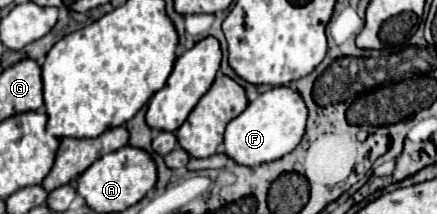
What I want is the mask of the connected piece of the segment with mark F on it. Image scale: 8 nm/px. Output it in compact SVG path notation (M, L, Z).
M272 87L228 123L224 131L224 153L246 167L276 161L300 143L306 129L306 117L308 109L298 93L288 87Z

